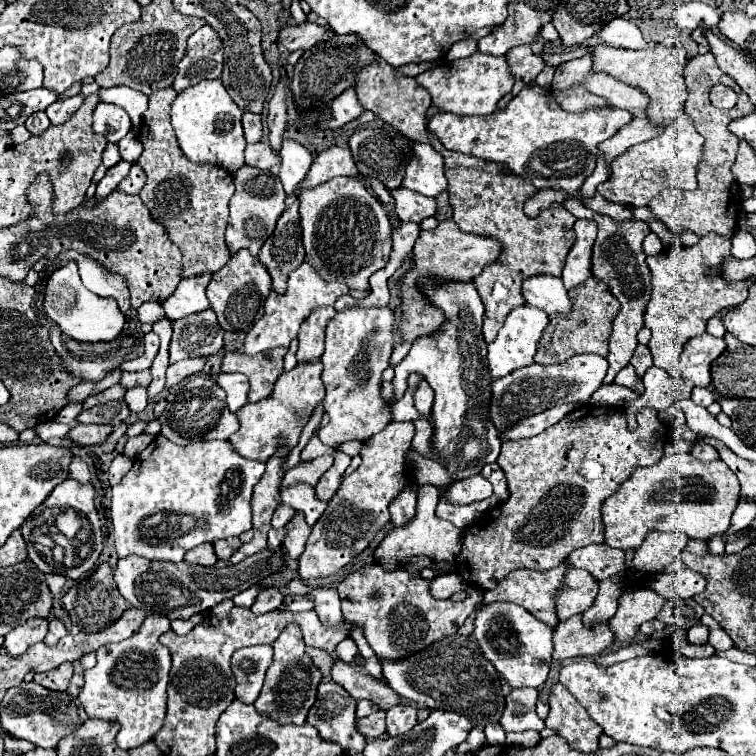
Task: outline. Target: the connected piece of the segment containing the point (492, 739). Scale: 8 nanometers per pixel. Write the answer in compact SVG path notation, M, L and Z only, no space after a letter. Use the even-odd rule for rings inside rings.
M488 724L485 728L485 734L489 745L506 744L506 732L500 724Z

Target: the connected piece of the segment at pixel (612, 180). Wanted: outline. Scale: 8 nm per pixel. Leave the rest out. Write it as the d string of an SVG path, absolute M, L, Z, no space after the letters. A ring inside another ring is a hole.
M684 106L676 116L672 116L670 124L658 126L666 128L660 136L636 144L612 160L612 174L598 186L598 194L624 206L646 206L666 186L690 190L696 186L696 164L700 160L704 138L690 124Z

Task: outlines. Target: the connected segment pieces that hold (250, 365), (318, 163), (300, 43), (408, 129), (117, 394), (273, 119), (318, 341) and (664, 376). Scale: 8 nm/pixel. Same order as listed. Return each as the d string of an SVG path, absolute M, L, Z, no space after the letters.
M268 350L256 356L246 356L240 352L228 352L222 362L222 372L242 372L250 380L248 400L258 402L270 394L274 382L284 372L282 360L286 350Z
M334 144L314 158L310 172L306 174L302 184L294 190L294 196L298 196L306 188L314 188L336 176L358 176L358 168L354 164L350 148Z
M304 22L300 26L284 26L280 30L278 42L288 50L288 52L296 52L296 50L308 50L310 44L318 44L324 42L326 38L330 38L330 28L322 28L318 24L310 24Z
M378 58L374 64L366 66L366 70L360 70L360 74L356 78L356 90L358 90L360 102L366 110L372 110L374 114L378 114L378 118L382 118L386 124L398 128L404 136L418 140L418 142L432 144L432 148L444 156L444 168L458 168L458 166L482 168L488 164L488 162L482 162L480 158L446 150L442 146L442 142L434 134L430 134L426 128L426 110L430 108L430 94L414 78L404 76L402 72L394 70L394 66L390 66L382 58Z
M116 384L116 386L108 388L108 390L104 390L104 392L96 394L96 396L90 396L82 406L84 406L84 408L92 408L92 406L102 404L102 402L108 402L108 400L122 400L124 392L126 392L126 390L124 390L120 384Z
M278 84L272 100L268 102L268 116L266 116L266 124L268 124L268 142L272 146L274 152L280 150L280 142L282 142L282 134L284 134L284 126L286 126L286 90L282 88L282 84Z
M332 306L322 308L322 310L314 310L314 314L310 314L310 320L306 320L300 326L300 332L298 332L298 352L296 352L298 364L320 360L320 356L324 352L326 324L334 316L336 316L336 310Z
M650 366L646 370L646 374L642 376L642 384L646 388L642 394L642 400L638 398L638 402L632 402L630 406L626 406L630 418L634 418L634 412L642 406L652 406L658 412L668 410L678 400L690 398L690 390L692 390L682 378L674 378L666 370L656 366Z

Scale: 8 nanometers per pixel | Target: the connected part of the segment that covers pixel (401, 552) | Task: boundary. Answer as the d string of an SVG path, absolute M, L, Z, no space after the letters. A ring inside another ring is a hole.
M430 484L420 486L414 518L404 526L394 526L392 530L388 530L388 534L382 538L382 542L374 550L376 562L382 562L382 566L394 566L394 562L410 562L410 558L416 554L428 556L432 560L454 560L460 554L462 530L458 530L452 522L436 518L434 514L436 504L438 504L436 486L430 486Z

